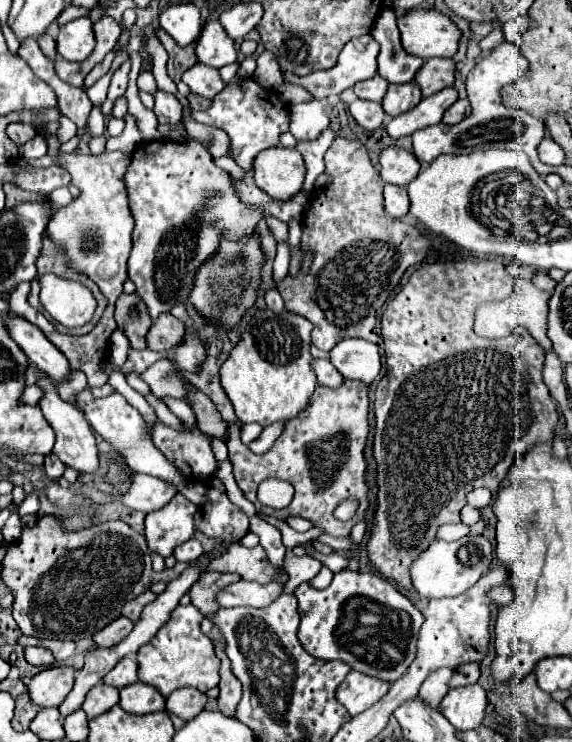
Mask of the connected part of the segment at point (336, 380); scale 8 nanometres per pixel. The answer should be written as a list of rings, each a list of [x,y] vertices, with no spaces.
[[[314,360],[312,366],[314,366],[320,386],[340,388],[340,384],[344,384],[344,376],[340,376],[340,372],[336,372],[336,368],[332,368],[330,360]]]

